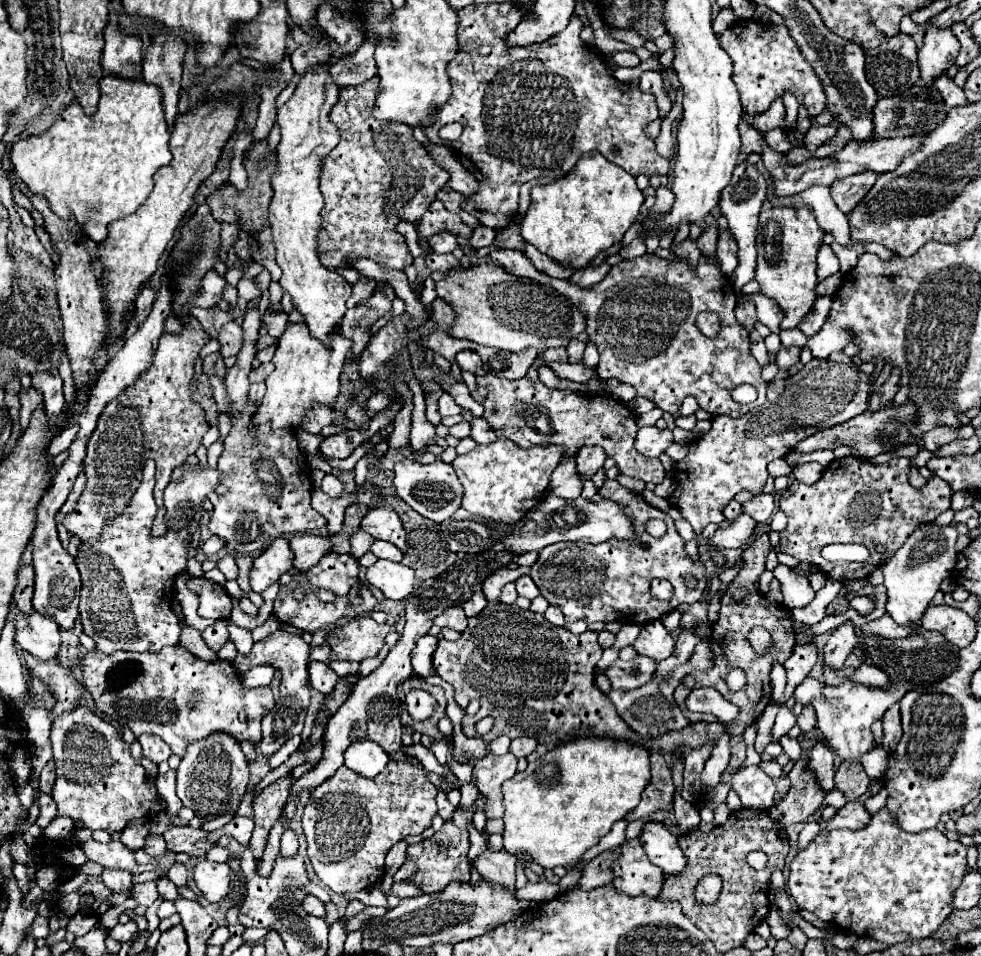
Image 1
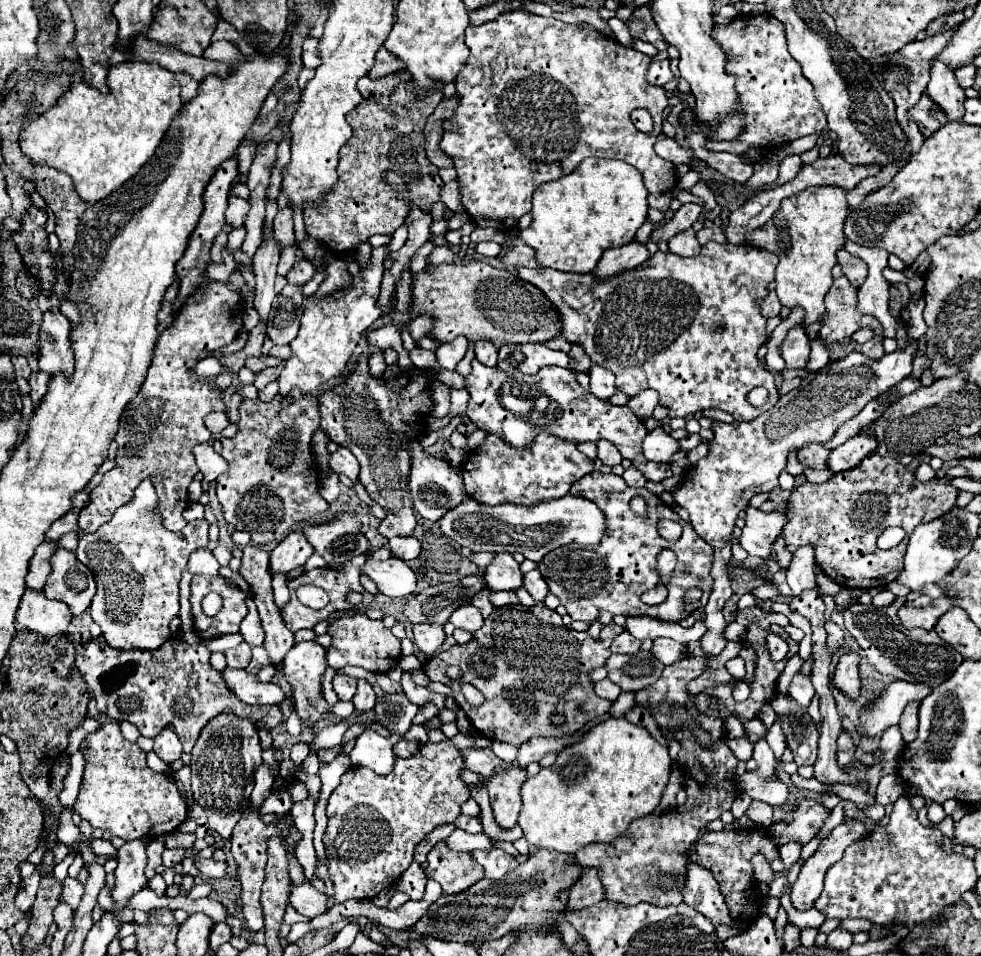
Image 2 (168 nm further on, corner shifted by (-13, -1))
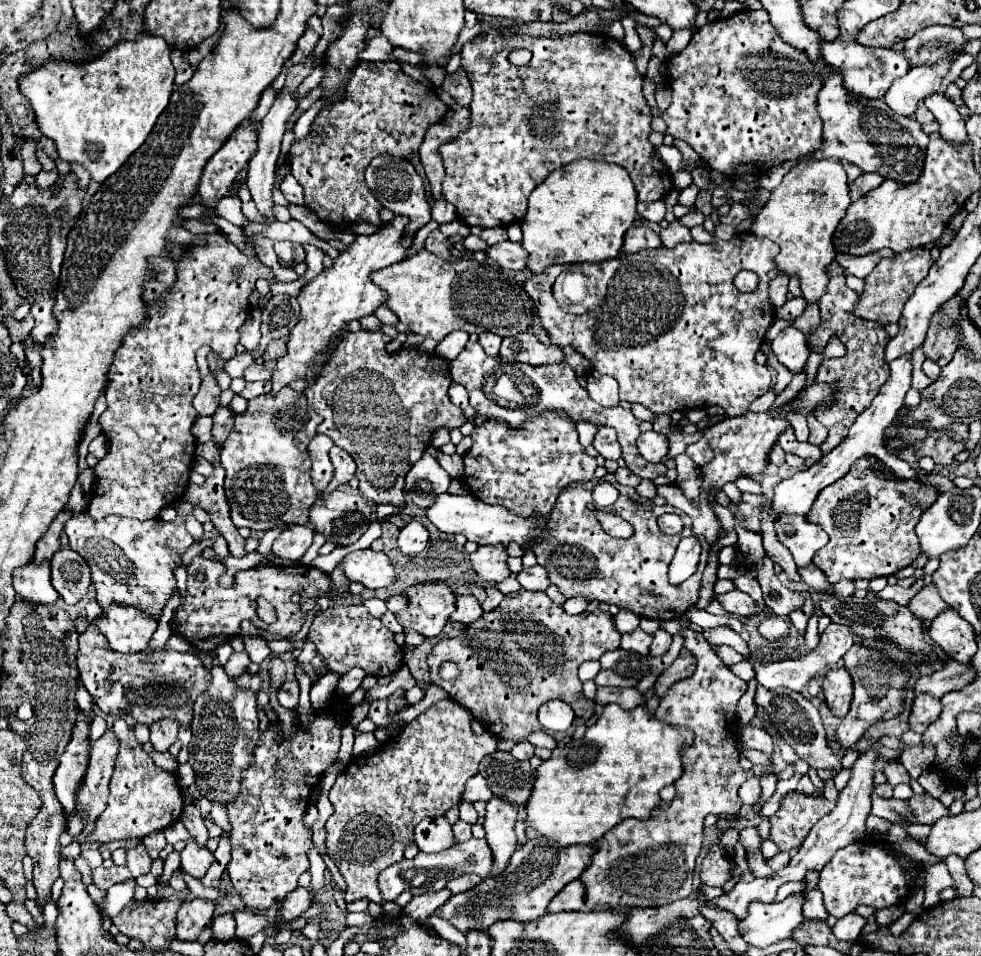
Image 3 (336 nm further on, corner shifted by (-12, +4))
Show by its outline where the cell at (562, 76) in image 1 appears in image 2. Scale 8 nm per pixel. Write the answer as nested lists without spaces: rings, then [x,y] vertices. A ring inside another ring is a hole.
[[[525,9],[503,13],[477,27],[469,25],[465,35],[471,55],[455,79],[459,103],[453,117],[447,119],[451,123],[443,133],[441,149],[455,161],[463,195],[461,203],[477,225],[499,231],[517,227],[517,221],[531,211],[535,189],[573,173],[587,157],[621,159],[633,165],[641,171],[649,193],[667,193],[677,185],[675,165],[653,151],[669,99],[663,87],[651,85],[645,77],[651,57],[603,37],[589,23],[567,25]],[[633,109],[647,109],[651,113],[655,121],[653,133],[643,133],[633,125]]]

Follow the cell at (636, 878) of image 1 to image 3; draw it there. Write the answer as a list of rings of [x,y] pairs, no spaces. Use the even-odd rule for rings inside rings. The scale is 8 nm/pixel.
[[[678,620],[660,622],[660,628],[670,634],[682,632],[684,648],[696,656],[698,666],[690,678],[676,682],[666,692],[656,708],[656,716],[668,724],[686,724],[686,728],[692,728],[694,744],[682,754],[684,774],[674,782],[674,800],[660,802],[648,820],[628,818],[620,822],[598,840],[600,848],[592,856],[592,864],[580,876],[586,888],[584,902],[588,910],[602,906],[654,908],[690,896],[694,862],[704,840],[704,818],[708,814],[738,814],[742,808],[738,788],[744,780],[754,776],[752,770],[744,770],[738,764],[740,752],[730,722],[748,684],[730,672],[700,632],[690,628],[680,630]]]

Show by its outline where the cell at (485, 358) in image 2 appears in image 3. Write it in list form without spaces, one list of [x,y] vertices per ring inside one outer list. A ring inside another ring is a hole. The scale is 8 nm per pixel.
[[[482,332],[478,336],[478,342],[480,342],[480,346],[484,348],[484,352],[488,356],[498,356],[498,348],[500,348],[500,342],[502,342],[500,336],[496,336],[492,332]]]

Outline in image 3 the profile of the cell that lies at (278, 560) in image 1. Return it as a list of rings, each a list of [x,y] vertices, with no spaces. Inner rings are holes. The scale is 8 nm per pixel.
[[[290,524],[286,526],[280,536],[274,540],[272,544],[272,552],[278,558],[286,558],[286,560],[300,560],[306,550],[310,548],[314,538],[314,532],[310,526],[296,526]]]

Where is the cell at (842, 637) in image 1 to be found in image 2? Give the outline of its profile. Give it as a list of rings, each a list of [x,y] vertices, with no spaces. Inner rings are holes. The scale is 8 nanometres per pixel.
[[[849,651],[841,655],[833,673],[833,685],[839,687],[851,699],[859,697],[861,677],[859,677],[859,653],[857,651]]]

